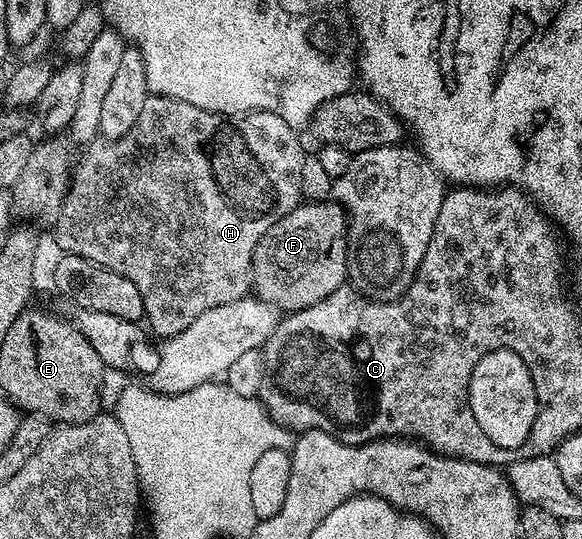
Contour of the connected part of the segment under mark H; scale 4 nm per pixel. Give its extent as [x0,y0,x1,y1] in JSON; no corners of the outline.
[54,94,306,338]

